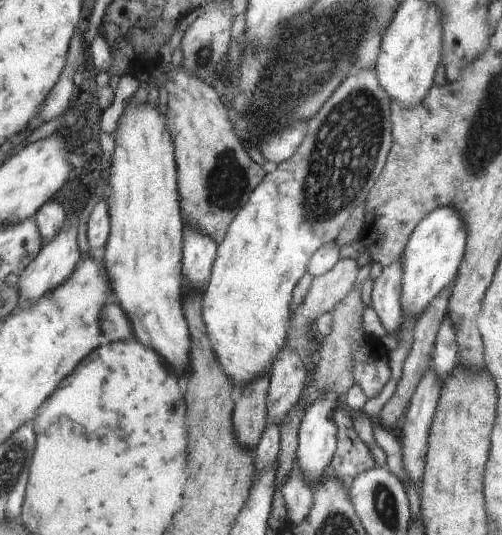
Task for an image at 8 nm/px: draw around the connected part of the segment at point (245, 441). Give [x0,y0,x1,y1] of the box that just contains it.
[234,375,269,449]

